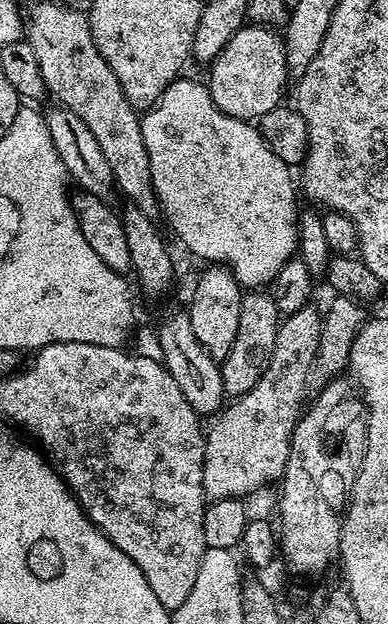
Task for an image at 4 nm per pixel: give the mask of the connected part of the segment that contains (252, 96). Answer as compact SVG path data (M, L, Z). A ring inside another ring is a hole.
M243 26L227 46L211 61L207 87L215 106L231 118L260 121L267 110L275 110L282 103L285 80L290 79L285 65L285 46L280 35L277 36L269 26Z

